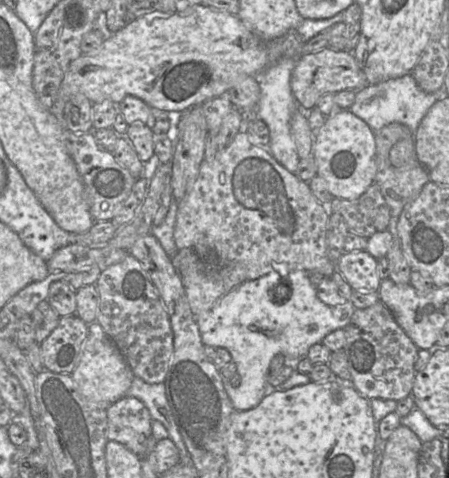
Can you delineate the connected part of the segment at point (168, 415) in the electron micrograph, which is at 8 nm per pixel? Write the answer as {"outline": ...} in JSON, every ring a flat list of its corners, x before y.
{"outline":[[134,376,125,396,134,397,142,401,150,412,152,419,160,421,165,426,169,434,168,438,177,442,185,459,192,460,168,403,164,382,150,384]]}

